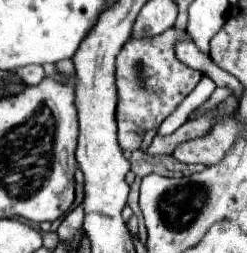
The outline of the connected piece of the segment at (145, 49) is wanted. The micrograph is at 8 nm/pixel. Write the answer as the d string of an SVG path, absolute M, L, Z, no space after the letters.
M168 29L160 37L130 39L116 57L116 85L118 85L118 143L122 149L140 149L138 131L150 131L158 127L198 85L202 79L196 69L188 69L176 59L174 47L180 37L186 37L178 29Z

